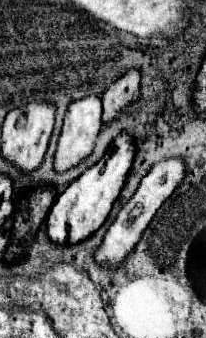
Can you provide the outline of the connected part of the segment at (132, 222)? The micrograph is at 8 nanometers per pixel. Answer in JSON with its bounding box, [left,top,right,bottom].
[96,156,186,266]

